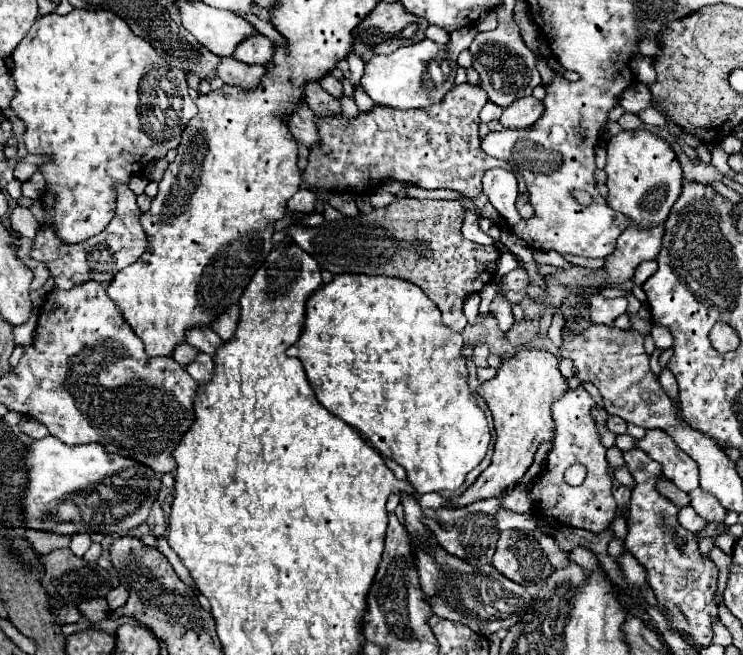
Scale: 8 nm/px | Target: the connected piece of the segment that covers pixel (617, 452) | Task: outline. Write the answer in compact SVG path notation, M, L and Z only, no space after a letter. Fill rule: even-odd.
M612 446L612 448L608 448L606 460L608 460L608 464L610 464L610 468L612 468L612 470L626 466L626 462L624 462L624 458L622 458L622 450L620 450L618 446Z

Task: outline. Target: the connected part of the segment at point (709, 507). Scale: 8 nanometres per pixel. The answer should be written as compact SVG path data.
M696 488L692 492L688 492L690 496L690 506L698 512L698 516L702 516L704 520L716 520L716 522L722 522L724 516L726 516L726 510L718 504L718 500L704 492L702 488Z

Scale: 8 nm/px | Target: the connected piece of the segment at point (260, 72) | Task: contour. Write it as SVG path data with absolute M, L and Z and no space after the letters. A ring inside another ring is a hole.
M230 56L218 64L218 76L228 86L234 86L240 90L254 90L258 82L266 76L266 68L264 66L246 66Z

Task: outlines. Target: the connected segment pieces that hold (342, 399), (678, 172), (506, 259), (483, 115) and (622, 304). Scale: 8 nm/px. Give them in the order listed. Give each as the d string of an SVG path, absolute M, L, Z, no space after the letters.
M338 274L332 278L332 282L322 284L306 302L306 320L302 334L294 346L286 350L288 356L296 356L304 364L304 372L310 386L314 388L314 394L318 402L334 416L344 420L346 424L358 428L372 444L374 448L396 460L400 466L406 468L410 484L416 488L418 494L424 492L440 492L440 490L456 490L462 486L466 474L480 464L480 460L486 456L486 448L490 444L490 430L486 424L486 416L482 408L478 406L476 398L468 390L468 368L466 368L466 358L462 356L464 340L458 332L452 332L444 322L442 322L442 312L438 306L424 294L422 288L416 284L402 280L402 278L390 278L390 276L368 276L368 274Z
M622 130L608 142L606 150L608 160L604 170L608 174L608 204L614 210L630 216L630 220L638 226L664 222L684 186L682 166L672 146L648 130Z
M503 253L497 261L496 274L504 276L509 273L509 271L515 270L516 268L516 259L509 253Z
M486 102L486 106L480 112L480 120L482 122L490 122L490 120L498 120L502 116L502 108L494 106L494 102Z
M590 294L586 296L586 304L590 310L590 320L592 322L602 322L602 324L612 324L614 318L618 318L620 314L626 312L626 296L618 296L612 304L612 300L604 300L602 296Z

